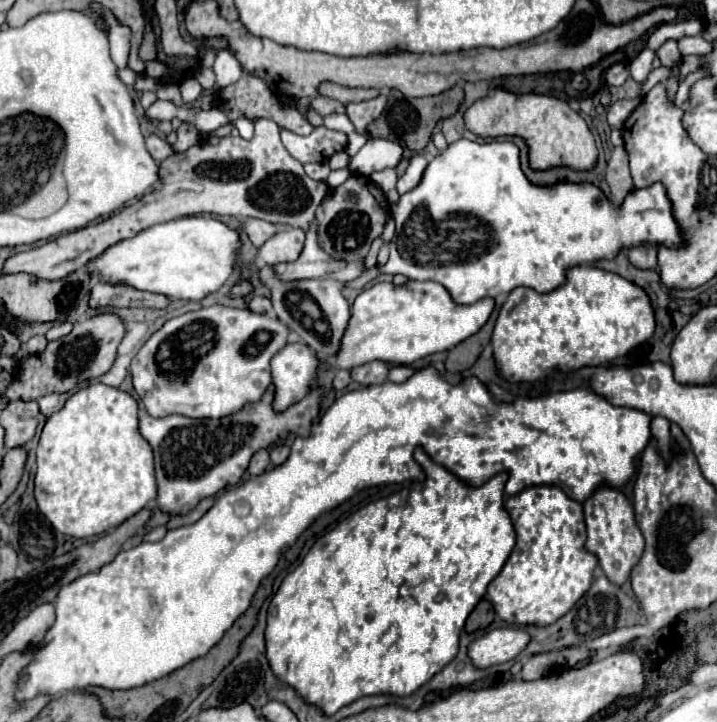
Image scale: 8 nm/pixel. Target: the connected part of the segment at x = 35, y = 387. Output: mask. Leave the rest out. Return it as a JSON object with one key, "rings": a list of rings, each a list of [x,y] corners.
{"rings":[[[101,312],[91,318],[75,322],[73,330],[47,344],[39,354],[31,354],[21,362],[13,384],[7,388],[5,396],[9,400],[39,400],[51,392],[71,392],[77,384],[103,376],[117,358],[117,348],[125,336],[125,322],[115,312]]]}

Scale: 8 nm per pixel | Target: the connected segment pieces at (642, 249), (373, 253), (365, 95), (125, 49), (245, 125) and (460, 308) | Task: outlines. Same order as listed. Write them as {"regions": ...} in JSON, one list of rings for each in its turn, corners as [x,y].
{"regions":[[[[635,246],[629,248],[629,262],[641,270],[657,270],[659,262],[657,262],[657,248],[655,246]]],[[[381,237],[372,242],[369,254],[367,254],[367,256],[365,256],[365,260],[363,260],[363,266],[365,266],[365,268],[375,268],[375,264],[377,264],[378,252],[382,244],[383,240]]],[[[323,82],[319,86],[319,94],[335,98],[343,104],[351,104],[351,102],[363,102],[363,100],[371,100],[371,98],[379,96],[379,90],[375,90],[375,88],[371,88],[371,90],[349,88],[349,86],[341,86],[341,84],[335,84],[335,82]]],[[[107,16],[107,30],[109,30],[109,44],[111,44],[111,60],[125,68],[127,56],[129,56],[129,28],[121,26],[117,20]]],[[[241,116],[237,122],[233,122],[235,126],[237,126],[237,130],[239,130],[239,134],[245,138],[245,140],[249,140],[251,136],[253,136],[253,126],[255,126],[255,120],[253,118],[247,118],[247,116]]],[[[409,280],[403,286],[377,282],[363,290],[351,308],[351,320],[341,340],[341,352],[335,356],[335,368],[355,368],[371,360],[411,366],[419,358],[451,350],[465,338],[477,334],[495,308],[493,298],[475,304],[457,304],[439,282]]]]}

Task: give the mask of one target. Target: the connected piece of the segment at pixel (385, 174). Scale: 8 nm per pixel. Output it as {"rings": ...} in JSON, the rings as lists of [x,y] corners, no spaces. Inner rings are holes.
{"rings":[[[381,170],[381,172],[371,174],[369,178],[385,192],[389,204],[395,204],[395,200],[399,200],[399,194],[395,192],[395,184],[397,184],[397,174],[395,174],[395,170]]]}

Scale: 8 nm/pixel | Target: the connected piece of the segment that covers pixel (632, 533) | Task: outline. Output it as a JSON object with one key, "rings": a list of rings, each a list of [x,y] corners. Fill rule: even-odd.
{"rings":[[[599,488],[587,502],[583,502],[587,520],[587,544],[585,548],[599,558],[599,566],[613,584],[623,584],[631,576],[631,568],[641,560],[645,540],[635,524],[633,506],[629,500],[613,488]]]}

